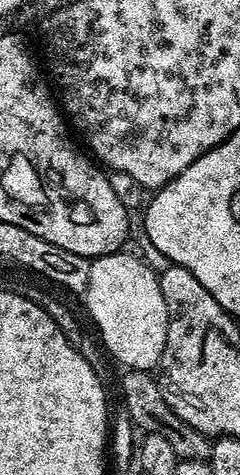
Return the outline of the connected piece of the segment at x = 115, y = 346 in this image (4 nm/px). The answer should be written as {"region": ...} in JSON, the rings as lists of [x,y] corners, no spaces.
{"region":[[[128,252],[112,253],[96,257],[90,262],[88,286],[83,294],[87,309],[99,329],[100,342],[104,350],[123,364],[128,370],[151,371],[161,362],[163,347],[166,345],[167,323],[169,312],[166,300],[159,287],[158,274],[154,273],[137,258],[127,255]]]}

